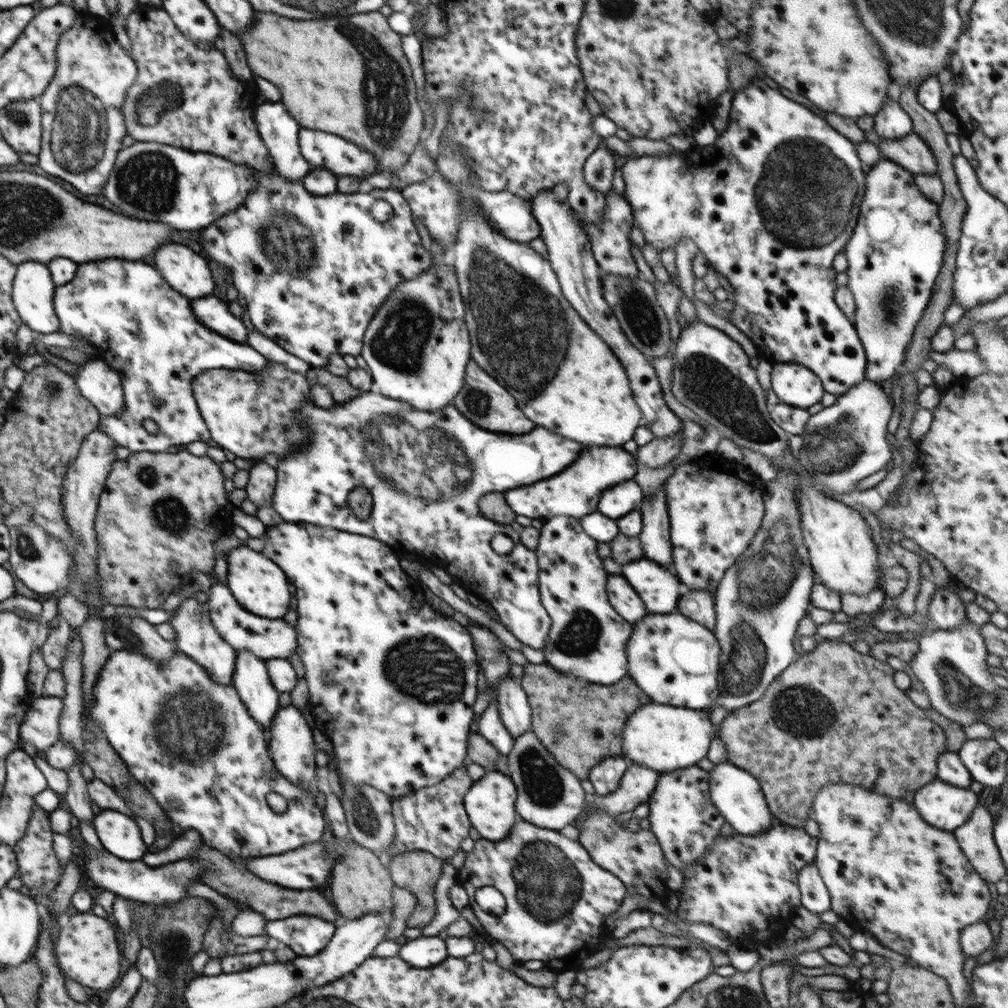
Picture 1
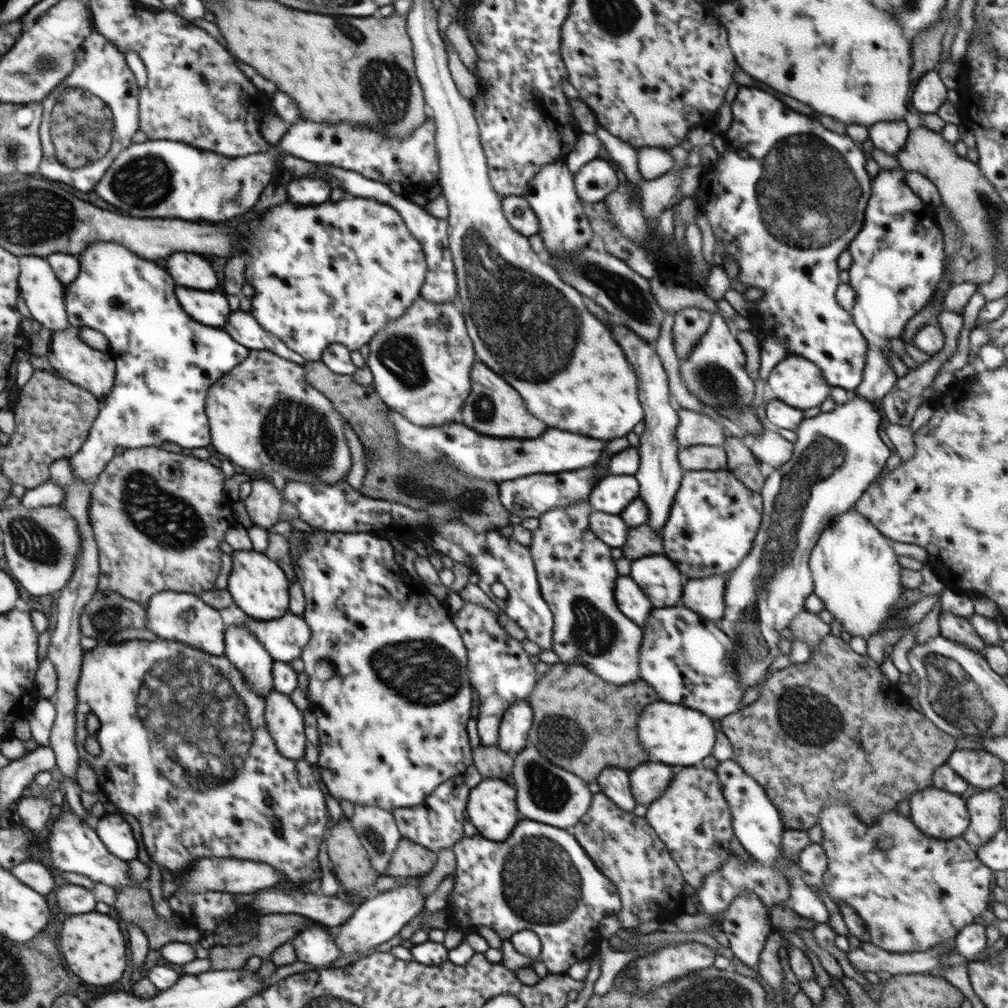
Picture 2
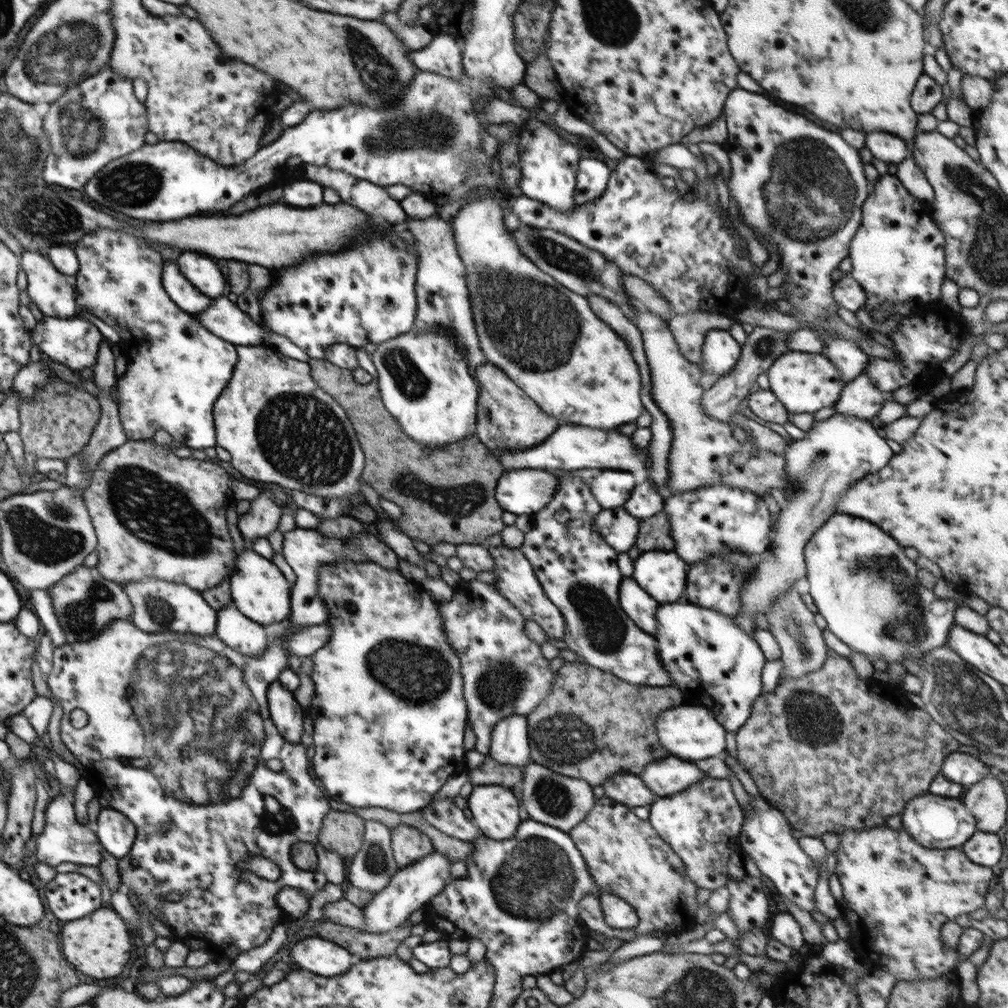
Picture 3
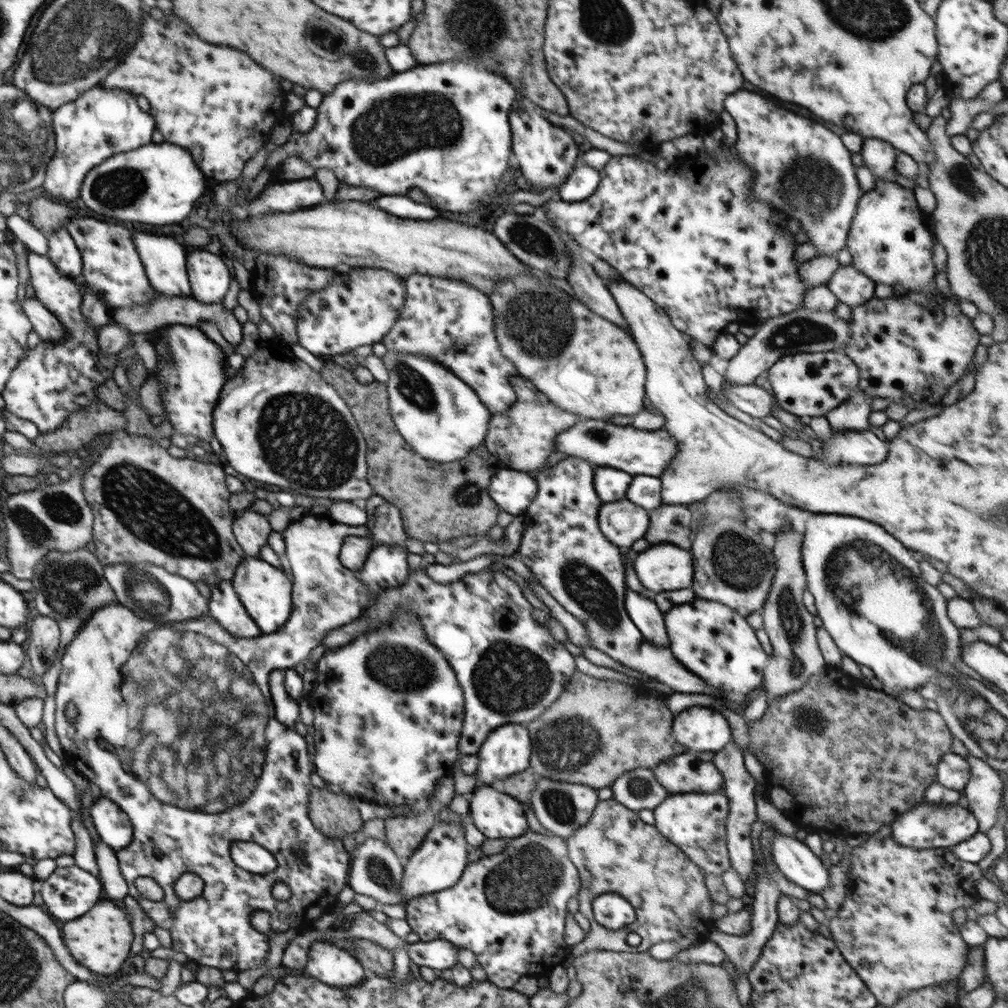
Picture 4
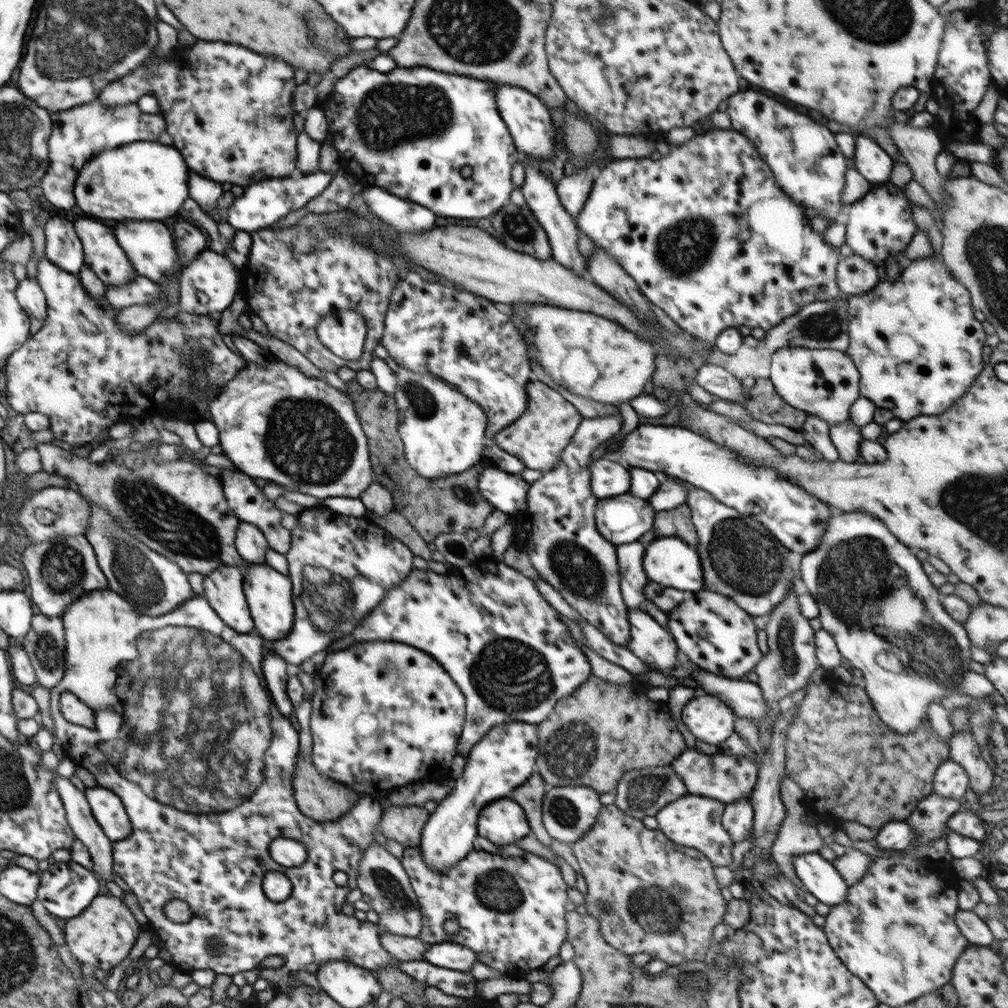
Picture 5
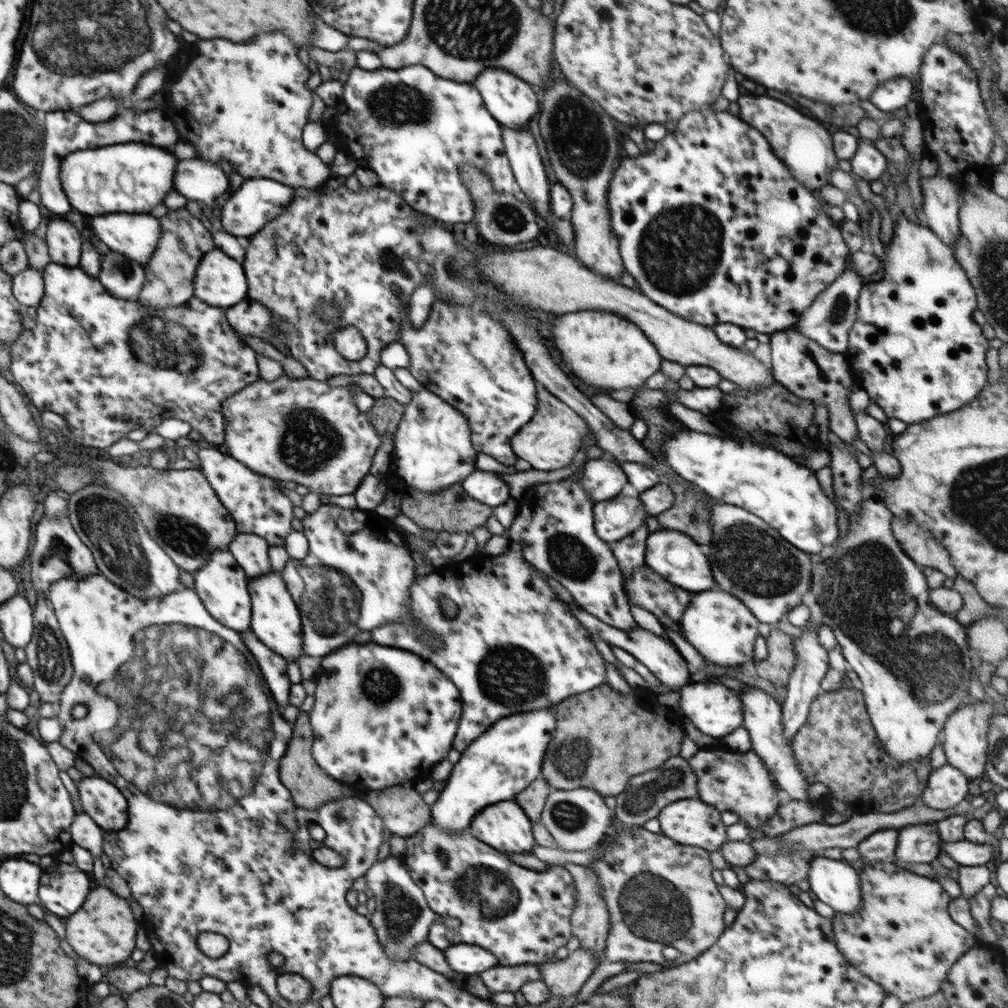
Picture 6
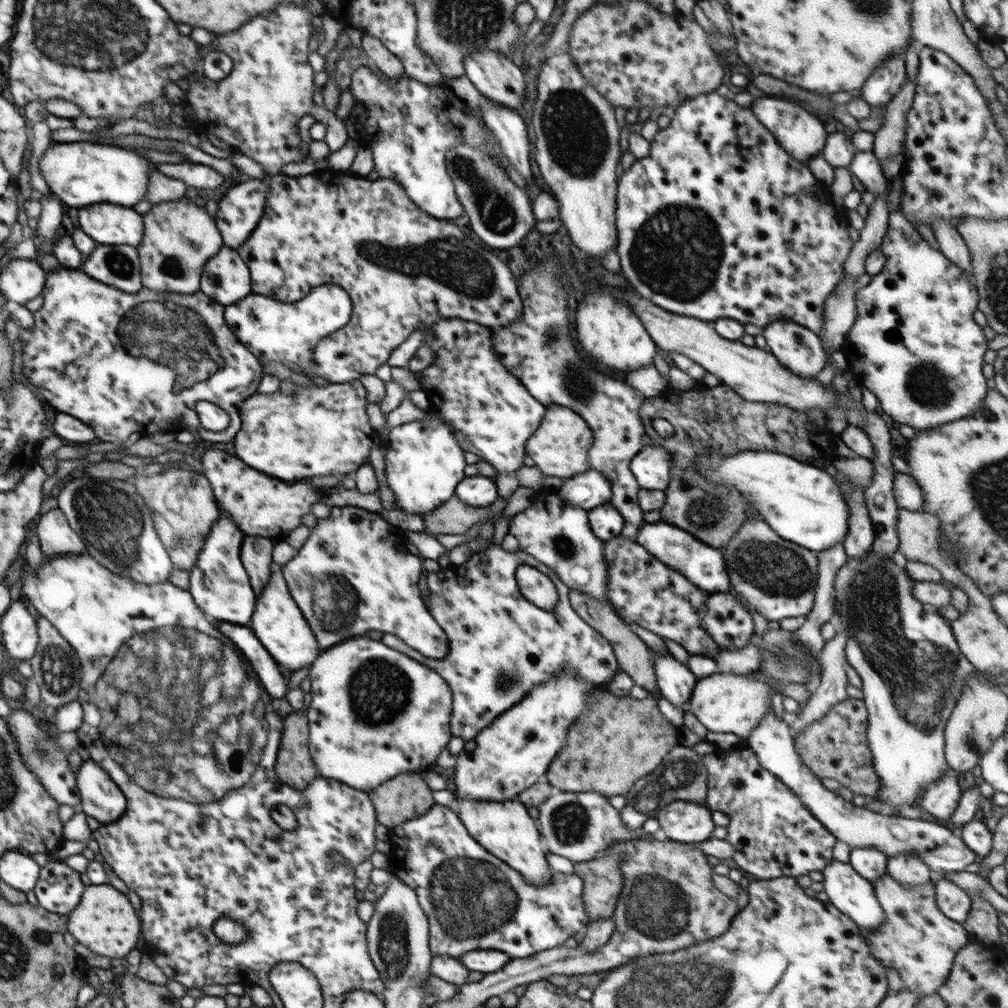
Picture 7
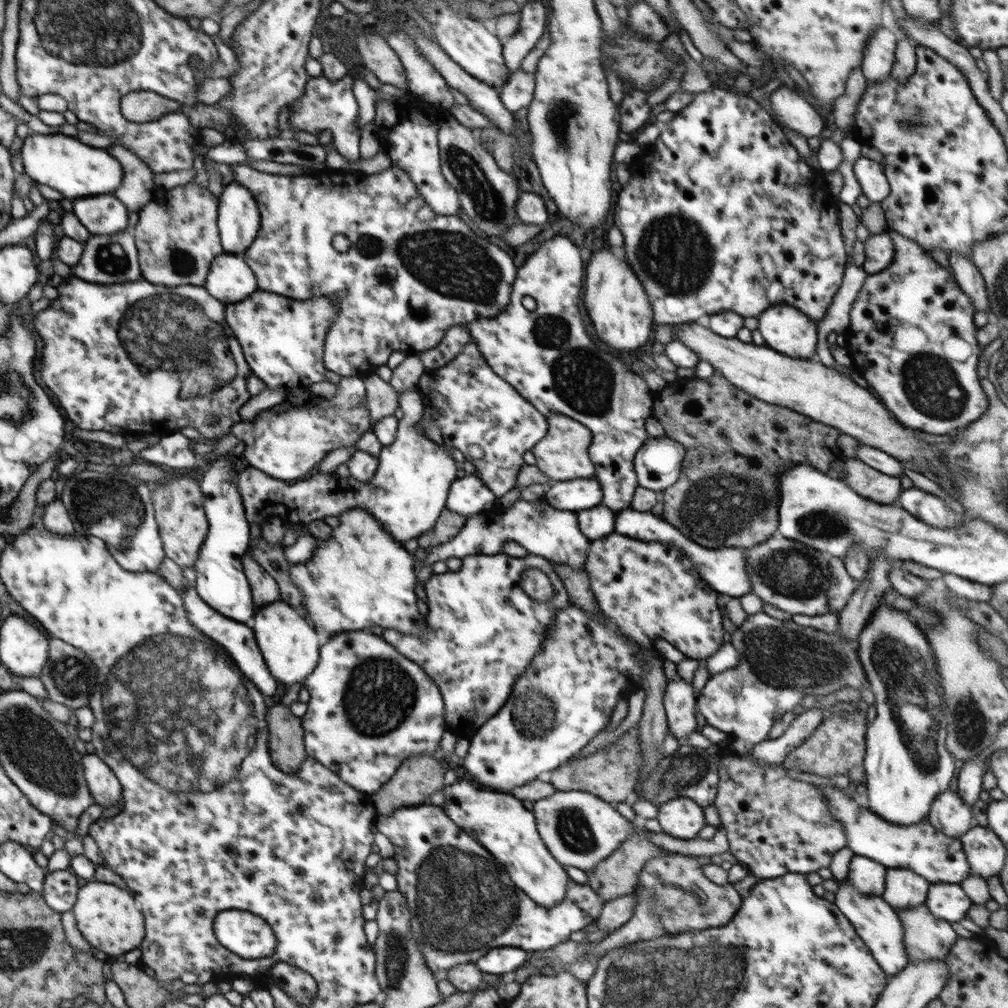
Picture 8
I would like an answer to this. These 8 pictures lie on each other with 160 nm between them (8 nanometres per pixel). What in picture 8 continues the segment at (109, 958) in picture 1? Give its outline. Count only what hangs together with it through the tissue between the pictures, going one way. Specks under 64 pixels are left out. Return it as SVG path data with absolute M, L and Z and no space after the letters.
M88 881L80 888L72 910L79 932L103 957L122 958L127 952L138 949L145 937L145 919L139 904L136 906L134 898L114 884Z

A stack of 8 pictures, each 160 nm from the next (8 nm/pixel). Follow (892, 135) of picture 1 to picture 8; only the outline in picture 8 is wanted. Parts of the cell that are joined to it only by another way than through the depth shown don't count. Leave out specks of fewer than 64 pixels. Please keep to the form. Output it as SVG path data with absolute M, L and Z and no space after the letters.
M861 156L854 162L853 171L860 183L862 195L872 203L880 203L890 194L891 186L882 164Z

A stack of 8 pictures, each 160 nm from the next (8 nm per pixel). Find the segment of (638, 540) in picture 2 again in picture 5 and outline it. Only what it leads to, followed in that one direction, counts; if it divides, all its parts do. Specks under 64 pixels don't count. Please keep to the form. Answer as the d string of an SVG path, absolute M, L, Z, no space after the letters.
M684 503L676 508L656 513L653 520L656 537L678 537L691 547L698 542L697 530L691 518L690 507Z

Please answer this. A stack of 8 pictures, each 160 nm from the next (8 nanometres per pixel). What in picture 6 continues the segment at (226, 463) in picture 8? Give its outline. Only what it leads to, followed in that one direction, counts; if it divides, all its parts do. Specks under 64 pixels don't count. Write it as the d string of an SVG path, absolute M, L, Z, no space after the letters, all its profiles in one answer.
M217 550L210 560L194 573L193 589L200 595L204 606L212 618L226 628L236 632L245 632L251 626L251 596L248 590L250 577L232 556L229 550Z

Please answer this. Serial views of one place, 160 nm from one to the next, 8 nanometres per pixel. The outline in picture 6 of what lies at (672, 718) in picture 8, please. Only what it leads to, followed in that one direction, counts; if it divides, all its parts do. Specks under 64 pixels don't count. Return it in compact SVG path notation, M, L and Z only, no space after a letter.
M570 603L568 604L568 607L570 613L572 613L572 615L574 615L574 617L591 632L591 634L608 642L610 645L623 648L626 652L635 656L640 662L646 665L646 668L649 668L652 671L652 674L661 682L661 684L671 688L671 691L675 691L681 686L691 682L689 677L690 672L686 667L688 666L688 662L680 654L680 651L675 647L672 641L662 638L661 636L658 636L649 630L640 628L639 626L627 630L617 629L601 622L598 618L592 616L592 614L582 610L578 605Z

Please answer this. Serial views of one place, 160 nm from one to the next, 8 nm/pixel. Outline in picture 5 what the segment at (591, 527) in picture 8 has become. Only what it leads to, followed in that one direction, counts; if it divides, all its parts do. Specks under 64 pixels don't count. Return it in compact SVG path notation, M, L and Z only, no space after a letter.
M624 493L599 499L595 508L595 523L600 534L616 546L638 540L653 528L656 515L648 500Z

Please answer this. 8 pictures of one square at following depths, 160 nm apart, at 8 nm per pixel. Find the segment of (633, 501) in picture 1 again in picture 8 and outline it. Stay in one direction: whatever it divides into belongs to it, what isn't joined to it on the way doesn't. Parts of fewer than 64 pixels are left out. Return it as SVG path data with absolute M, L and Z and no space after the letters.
M576 478L553 482L544 496L550 506L578 513L601 504L603 492L595 479Z

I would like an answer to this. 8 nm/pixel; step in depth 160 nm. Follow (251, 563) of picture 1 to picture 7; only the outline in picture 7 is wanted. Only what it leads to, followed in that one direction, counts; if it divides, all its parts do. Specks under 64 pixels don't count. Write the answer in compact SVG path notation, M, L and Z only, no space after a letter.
M271 561L270 580L257 596L249 626L272 658L275 658L281 667L293 673L311 665L318 658L320 648L312 629L290 594L281 568L282 566Z

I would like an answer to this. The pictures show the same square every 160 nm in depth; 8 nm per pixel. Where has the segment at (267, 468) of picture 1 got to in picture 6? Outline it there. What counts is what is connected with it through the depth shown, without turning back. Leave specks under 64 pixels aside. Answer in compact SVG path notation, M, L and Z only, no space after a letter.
M237 533L229 544L229 551L250 578L273 570L268 541L257 534Z

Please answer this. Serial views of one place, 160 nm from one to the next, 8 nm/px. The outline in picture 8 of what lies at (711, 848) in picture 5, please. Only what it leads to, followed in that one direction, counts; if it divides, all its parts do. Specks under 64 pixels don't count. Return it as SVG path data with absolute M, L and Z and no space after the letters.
M680 796L659 806L658 823L669 836L691 840L707 826L703 807L691 798Z

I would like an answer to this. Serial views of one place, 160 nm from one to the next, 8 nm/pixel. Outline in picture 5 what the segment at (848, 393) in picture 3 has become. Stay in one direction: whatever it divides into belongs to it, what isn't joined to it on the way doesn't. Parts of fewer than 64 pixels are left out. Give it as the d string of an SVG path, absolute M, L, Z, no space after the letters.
M844 421L829 426L829 435L837 448L840 460L857 462L860 443L863 441L861 428L852 421Z

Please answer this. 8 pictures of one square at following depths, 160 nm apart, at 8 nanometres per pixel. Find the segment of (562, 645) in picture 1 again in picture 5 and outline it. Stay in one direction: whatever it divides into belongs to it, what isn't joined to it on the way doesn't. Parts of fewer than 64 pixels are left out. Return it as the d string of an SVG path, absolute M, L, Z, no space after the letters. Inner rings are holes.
M614 414L613 416L603 417L603 418L586 418L579 424L579 427L576 429L572 440L568 443L568 446L561 452L559 461L554 466L553 470L544 471L542 478L536 480L528 489L527 492L527 505L524 509L524 514L522 514L522 522L516 522L516 529L514 531L514 541L513 543L522 551L524 551L529 561L532 563L532 566L538 571L539 576L544 579L548 584L552 585L562 596L563 599L570 605L576 613L580 614L582 621L588 622L592 626L595 626L599 629L602 634L605 634L605 637L608 640L611 640L614 644L618 644L622 647L626 647L631 639L631 619L632 615L630 610L627 608L626 603L624 602L622 593L621 593L621 574L620 567L617 557L617 546L608 542L597 529L595 523L595 508L598 504L599 499L597 499L593 492L591 491L590 486L590 454L593 450L596 450L600 444L606 442L606 440L612 438L614 435L618 434L622 430L622 417L619 414ZM701 668L693 670L689 677L699 684L697 690L703 690L725 702L736 718L754 719L759 728L761 720L767 715L767 706L757 683L718 676Z

